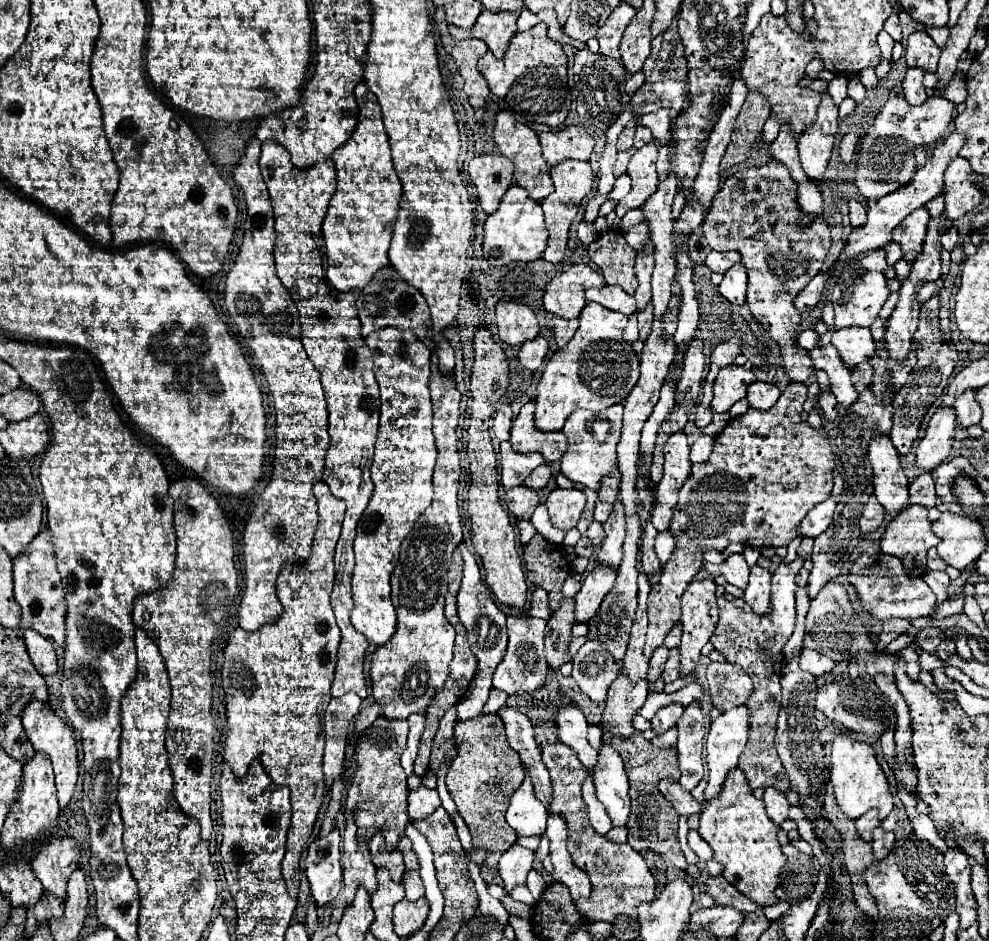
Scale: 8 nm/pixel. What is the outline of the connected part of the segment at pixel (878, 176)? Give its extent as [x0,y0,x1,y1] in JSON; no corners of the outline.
[854,87,956,203]

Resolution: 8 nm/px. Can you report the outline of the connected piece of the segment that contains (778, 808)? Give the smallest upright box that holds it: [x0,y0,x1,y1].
[764,787,788,825]

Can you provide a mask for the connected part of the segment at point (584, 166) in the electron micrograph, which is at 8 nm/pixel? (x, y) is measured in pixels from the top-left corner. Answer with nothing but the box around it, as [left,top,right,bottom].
[542,161,594,263]

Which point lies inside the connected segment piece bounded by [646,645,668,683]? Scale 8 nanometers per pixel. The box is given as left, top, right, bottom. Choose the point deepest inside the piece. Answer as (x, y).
(657, 661)

